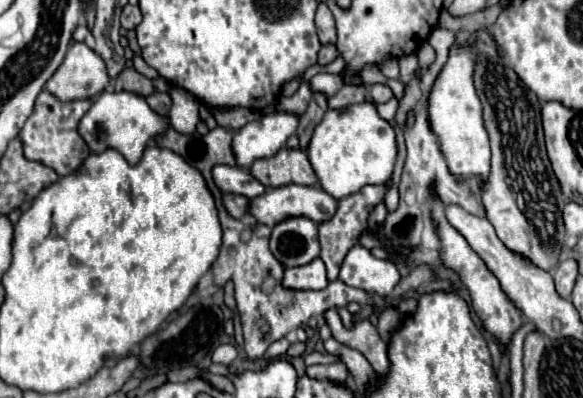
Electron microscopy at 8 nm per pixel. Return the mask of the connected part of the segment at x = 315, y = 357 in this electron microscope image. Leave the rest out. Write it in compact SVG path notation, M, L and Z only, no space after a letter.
M312 352L305 356L304 362L306 367L315 364L331 364L338 361L338 358L335 355L327 354L322 355L319 352Z

